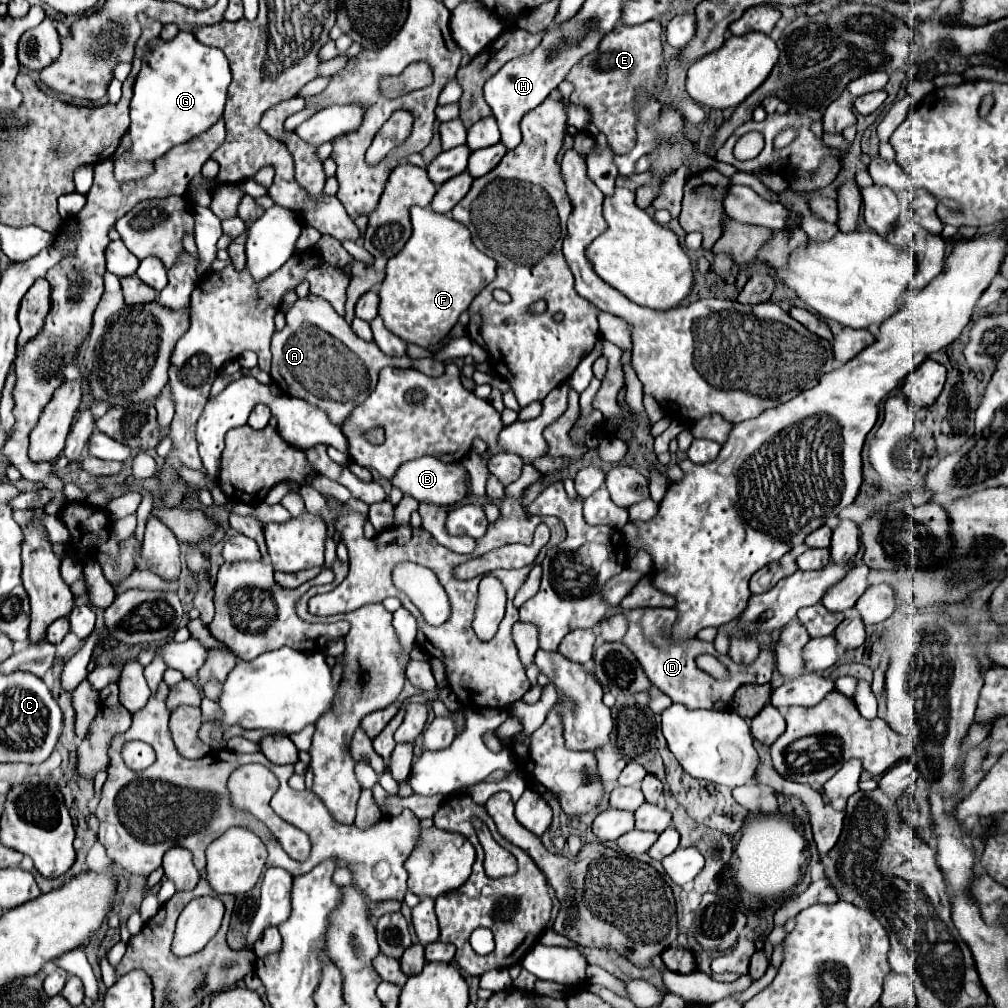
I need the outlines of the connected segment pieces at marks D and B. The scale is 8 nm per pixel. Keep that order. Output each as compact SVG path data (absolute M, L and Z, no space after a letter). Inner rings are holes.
M637 607L631 611L623 611L627 615L627 635L623 637L623 645L627 645L631 649L631 653L635 655L635 659L639 659L639 665L643 667L645 675L649 677L649 681L667 697L673 699L673 703L681 703L687 709L719 709L719 711L727 711L731 701L733 701L733 693L745 685L745 683L769 683L771 673L775 669L775 657L771 651L763 649L759 659L753 665L737 665L733 663L729 657L721 655L715 651L713 643L705 643L701 639L689 639L689 641L677 641L677 643L667 643L667 639L661 637L661 631L665 631L667 627L671 627L671 623L675 623L677 613L675 609L665 609L665 607ZM703 653L709 653L713 657L717 657L729 671L729 677L725 679L715 679L709 673L701 671L695 663L695 659Z
M419 457L413 459L397 471L397 475L391 479L395 487L399 487L405 495L415 497L417 501L429 501L437 505L455 505L465 497L465 477L467 471L459 463L443 463L437 457Z

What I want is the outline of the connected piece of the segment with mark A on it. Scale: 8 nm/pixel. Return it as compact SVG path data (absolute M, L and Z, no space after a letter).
M315 295L297 299L285 313L287 323L273 335L271 353L271 379L283 393L299 397L311 405L317 405L327 413L331 423L341 427L355 405L363 403L377 385L377 375L383 367L411 367L431 377L443 375L445 363L437 359L411 359L411 357L389 357L379 351L375 343L357 339L351 327L345 323L335 309Z

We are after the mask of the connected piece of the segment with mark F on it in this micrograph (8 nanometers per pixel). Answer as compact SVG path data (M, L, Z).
M415 205L411 207L411 223L411 239L405 243L399 255L393 255L387 261L379 297L375 291L361 295L355 305L355 317L371 321L377 317L379 307L379 317L391 333L407 343L431 347L455 327L459 315L467 311L475 295L495 279L497 263L481 253L473 245L467 227L449 215Z

